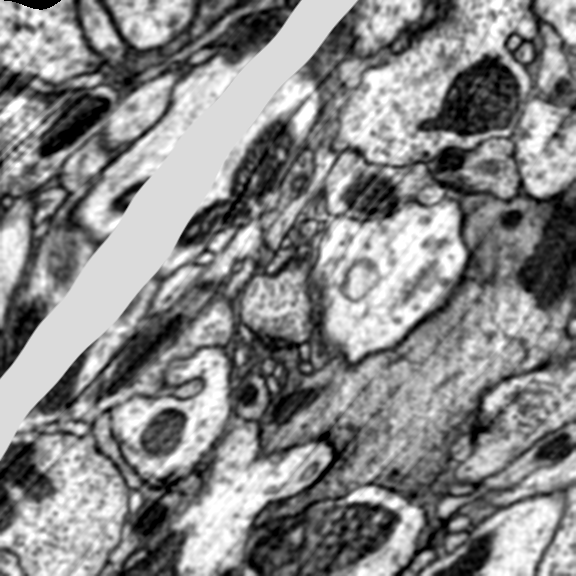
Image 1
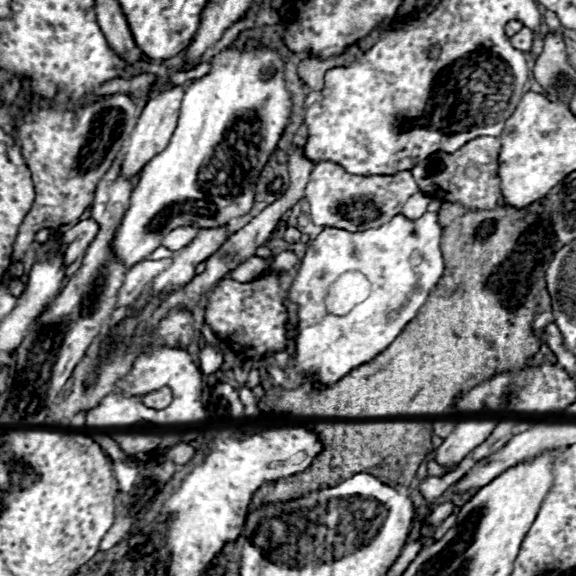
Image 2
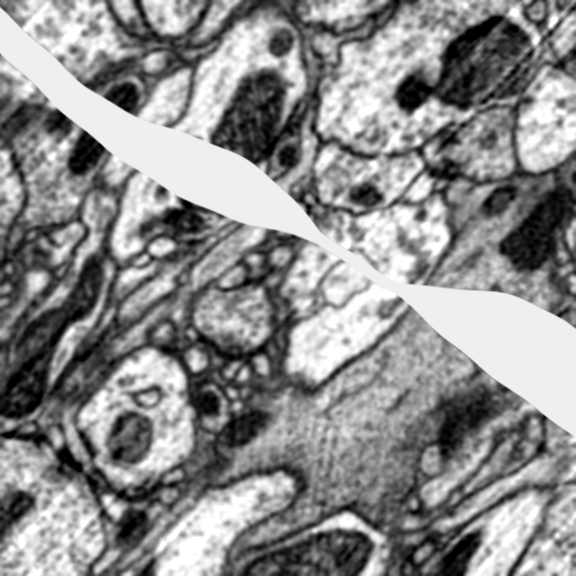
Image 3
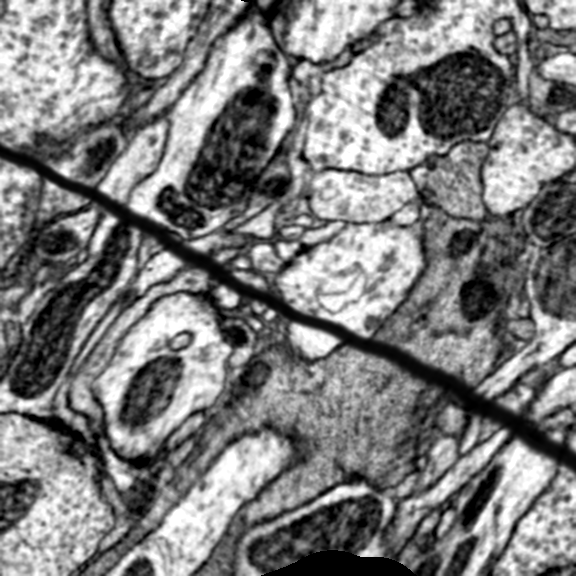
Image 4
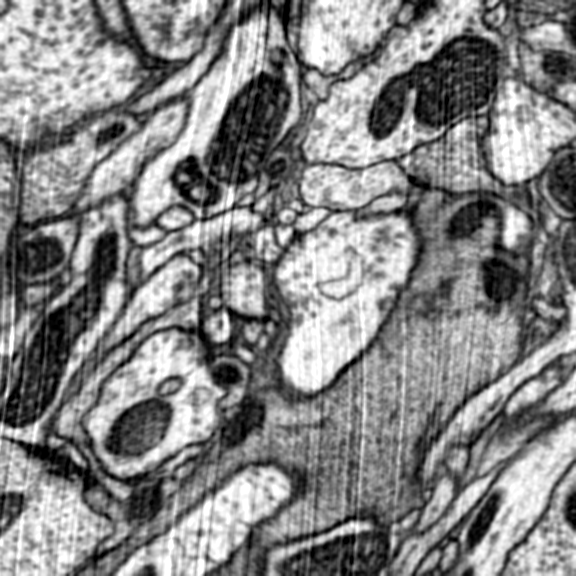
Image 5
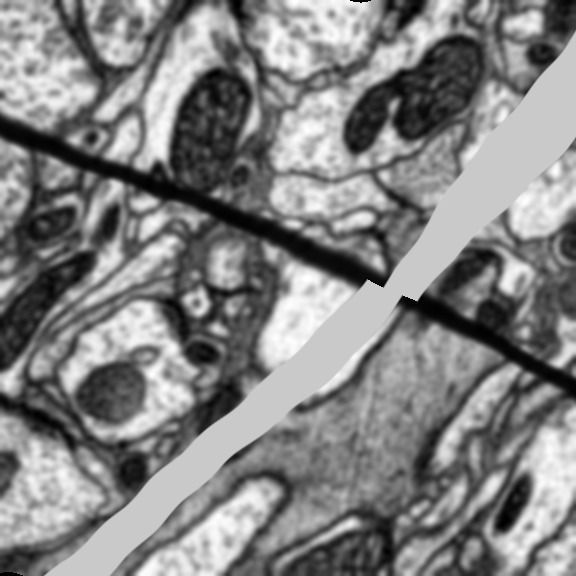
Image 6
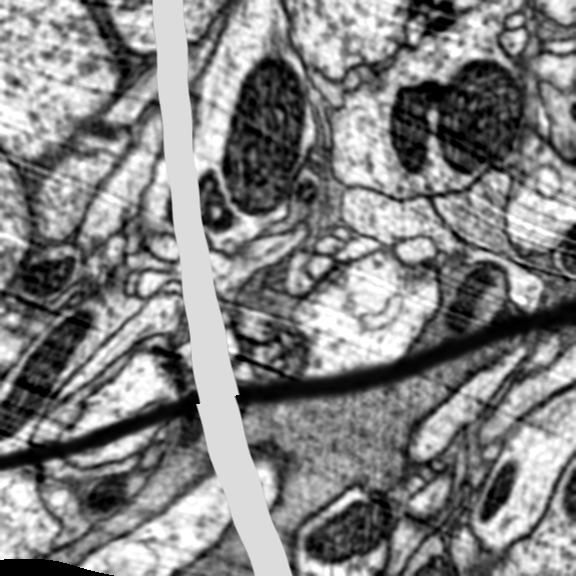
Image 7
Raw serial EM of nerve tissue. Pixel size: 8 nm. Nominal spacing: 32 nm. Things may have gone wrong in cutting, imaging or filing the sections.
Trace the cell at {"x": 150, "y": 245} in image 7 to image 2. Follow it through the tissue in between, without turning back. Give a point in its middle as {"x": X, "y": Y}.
{"x": 177, "y": 240}

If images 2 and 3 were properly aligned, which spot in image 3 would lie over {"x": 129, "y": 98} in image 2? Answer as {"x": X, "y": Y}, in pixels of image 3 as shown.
{"x": 140, "y": 74}

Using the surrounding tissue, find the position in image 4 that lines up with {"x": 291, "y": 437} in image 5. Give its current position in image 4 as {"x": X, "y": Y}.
{"x": 285, "y": 402}

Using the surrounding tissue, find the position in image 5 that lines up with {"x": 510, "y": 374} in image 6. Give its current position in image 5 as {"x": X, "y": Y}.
{"x": 501, "y": 395}

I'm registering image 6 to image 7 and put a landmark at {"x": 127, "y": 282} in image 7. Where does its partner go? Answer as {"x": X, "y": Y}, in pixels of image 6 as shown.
{"x": 126, "y": 225}

